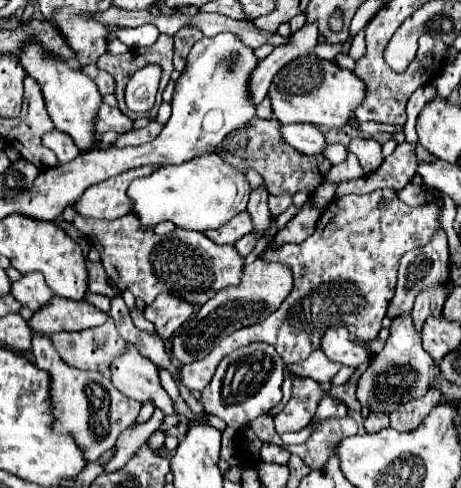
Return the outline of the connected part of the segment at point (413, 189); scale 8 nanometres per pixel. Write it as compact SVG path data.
M409 183L409 185L403 187L401 191L397 191L397 195L399 195L399 199L401 199L403 203L407 203L409 207L419 207L419 205L425 205L425 203L433 203L433 201L437 199L431 189L425 189L425 187L413 185L413 183Z

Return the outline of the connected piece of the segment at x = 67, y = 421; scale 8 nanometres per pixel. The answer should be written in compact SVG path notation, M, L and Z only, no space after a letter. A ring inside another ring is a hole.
M35 337L31 351L35 357L35 365L47 371L51 379L49 399L51 415L55 417L53 429L57 433L71 433L73 441L81 445L81 451L85 451L85 459L89 459L89 463L97 461L105 451L109 451L115 445L117 435L133 425L141 409L141 403L121 395L105 375L97 371L81 371L69 367L59 357L59 353L47 337Z

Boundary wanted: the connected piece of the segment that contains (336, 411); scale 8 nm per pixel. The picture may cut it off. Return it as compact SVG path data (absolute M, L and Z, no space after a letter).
M323 397L321 403L319 403L319 409L317 409L315 414L314 422L318 423L320 419L329 418L331 415L335 415L335 417L343 417L343 415L347 415L347 405L343 405L343 403L337 401L337 399Z

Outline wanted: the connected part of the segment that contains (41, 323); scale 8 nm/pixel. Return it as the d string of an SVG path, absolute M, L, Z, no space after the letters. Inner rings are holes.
M55 297L45 307L33 313L29 325L37 333L57 333L57 331L81 331L105 323L109 317L87 301L69 301Z

